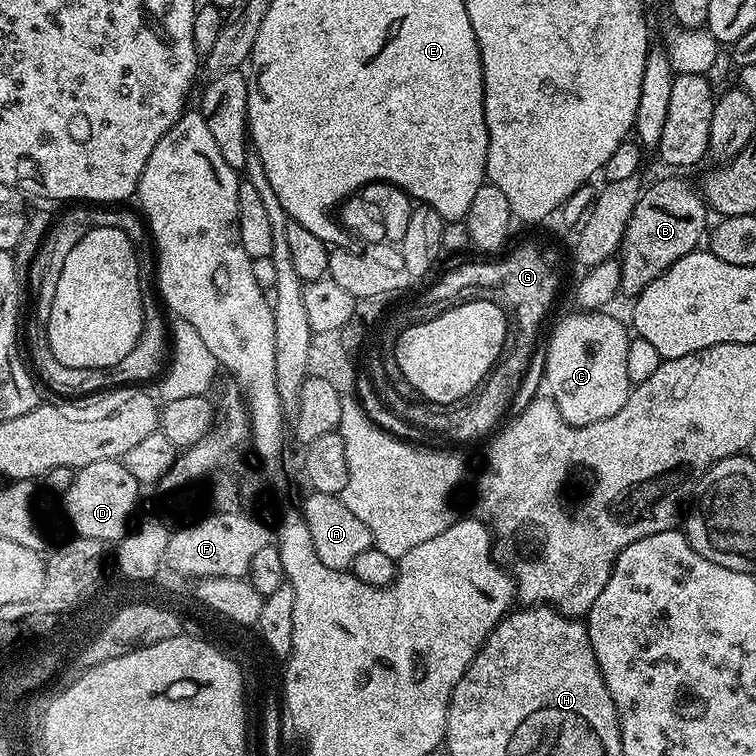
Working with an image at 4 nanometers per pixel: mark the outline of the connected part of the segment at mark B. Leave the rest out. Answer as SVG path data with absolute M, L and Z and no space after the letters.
M660 180L657 184L649 183L626 226L623 245L618 253L620 292L639 294L646 286L650 286L650 282L654 282L654 278L674 266L678 258L697 251L710 224L708 216L710 212L703 195L697 189L695 192L686 181Z

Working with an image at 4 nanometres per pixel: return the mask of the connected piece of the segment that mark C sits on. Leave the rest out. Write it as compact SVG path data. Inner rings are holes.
M608 310L573 311L557 322L548 340L544 380L562 418L566 418L570 426L590 426L602 422L602 418L614 418L614 414L626 406L626 398L630 398L634 387L626 364L630 332L626 324L624 329L623 322Z

